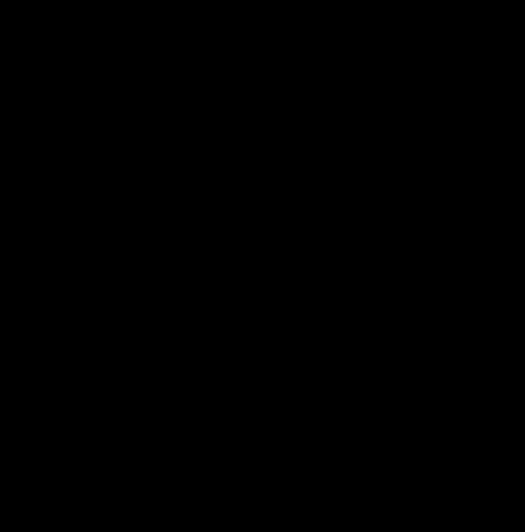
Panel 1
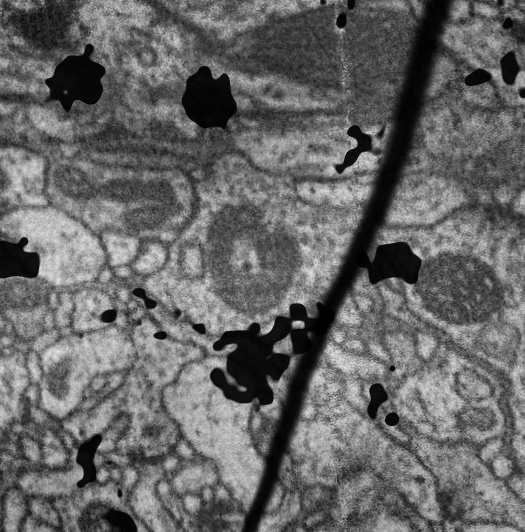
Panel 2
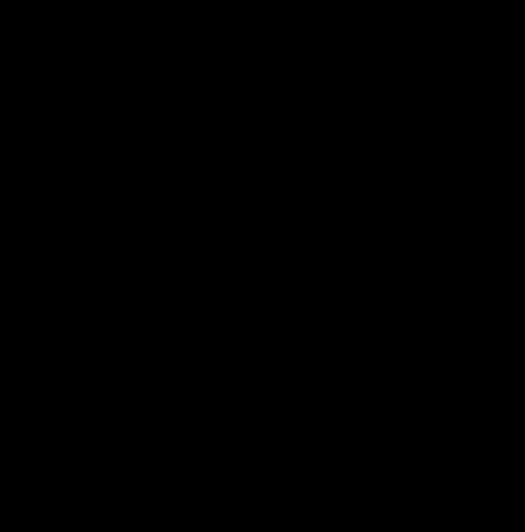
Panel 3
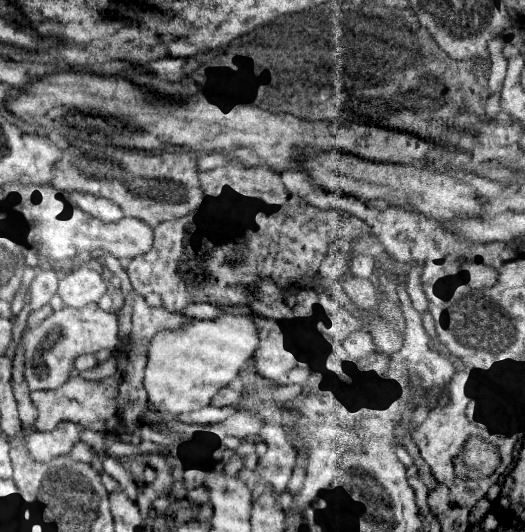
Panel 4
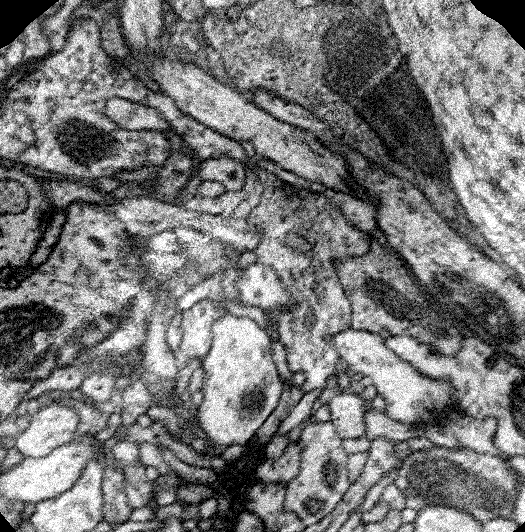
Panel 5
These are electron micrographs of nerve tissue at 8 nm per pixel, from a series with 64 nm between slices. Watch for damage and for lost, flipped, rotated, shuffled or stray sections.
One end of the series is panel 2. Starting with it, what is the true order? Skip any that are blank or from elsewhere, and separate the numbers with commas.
2, 4, 5

